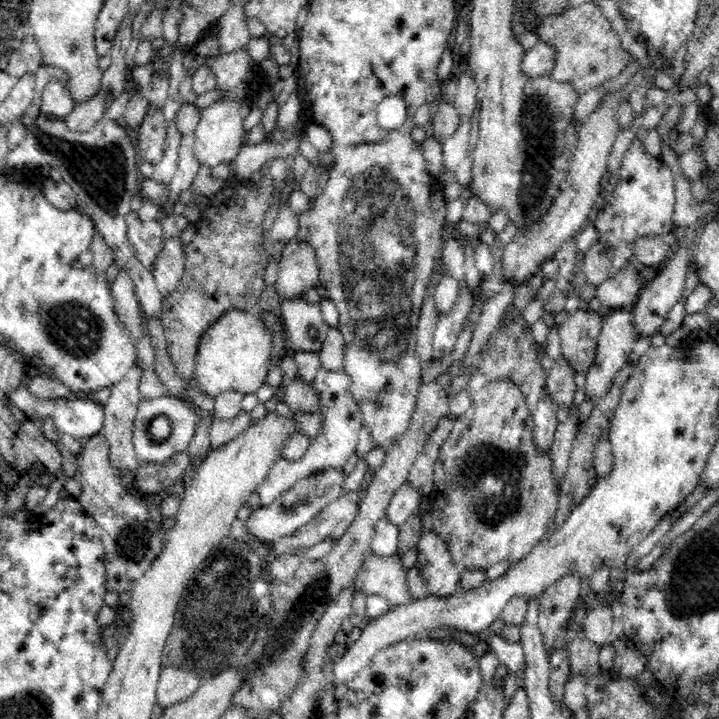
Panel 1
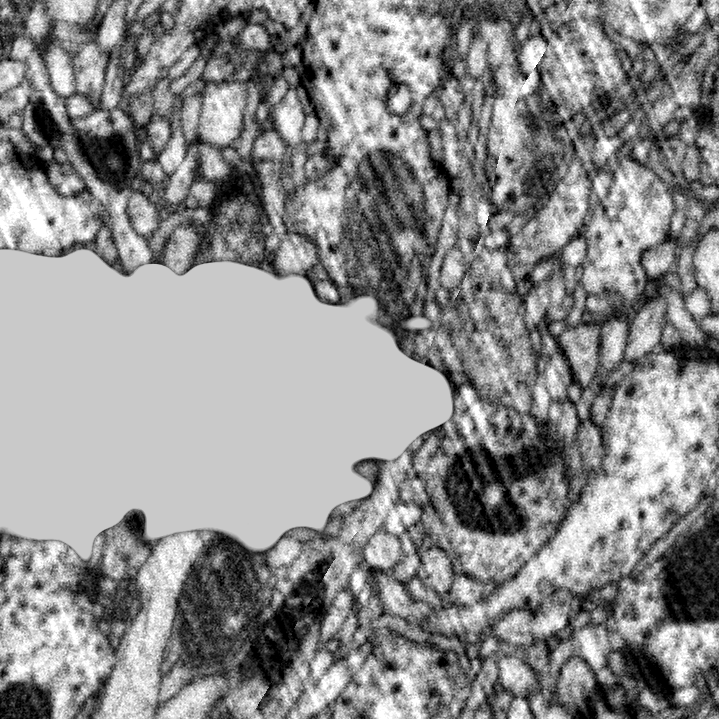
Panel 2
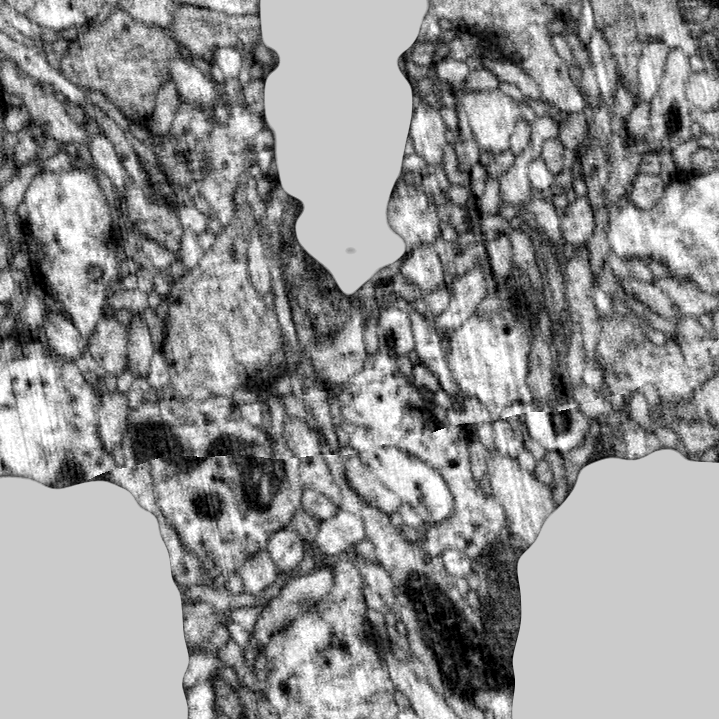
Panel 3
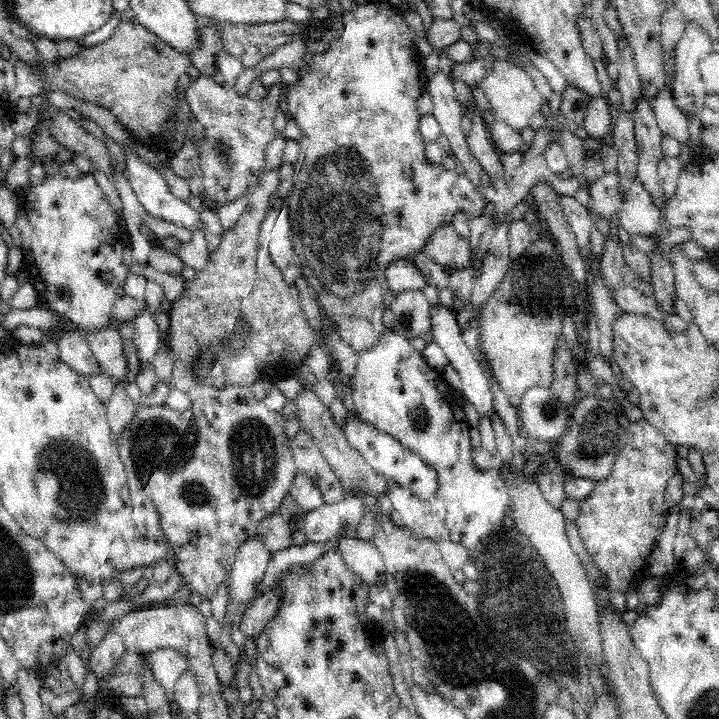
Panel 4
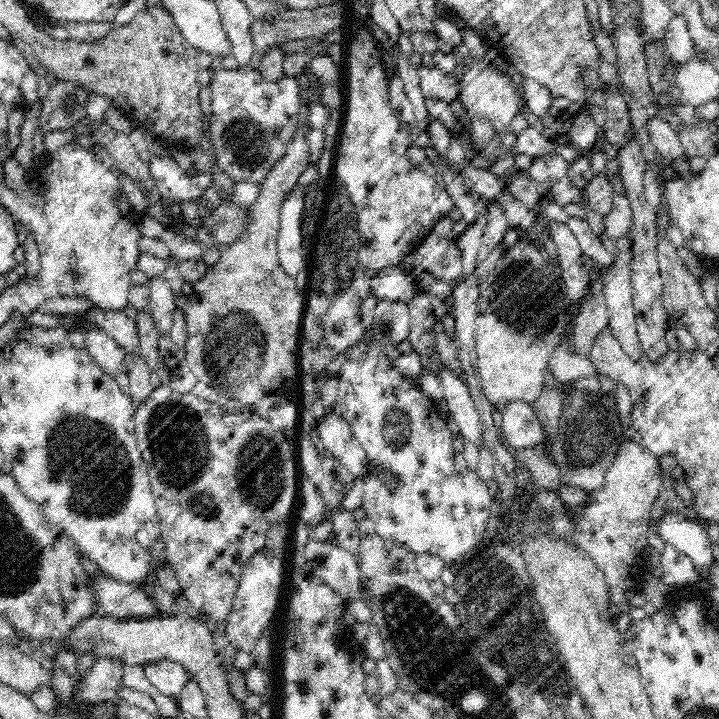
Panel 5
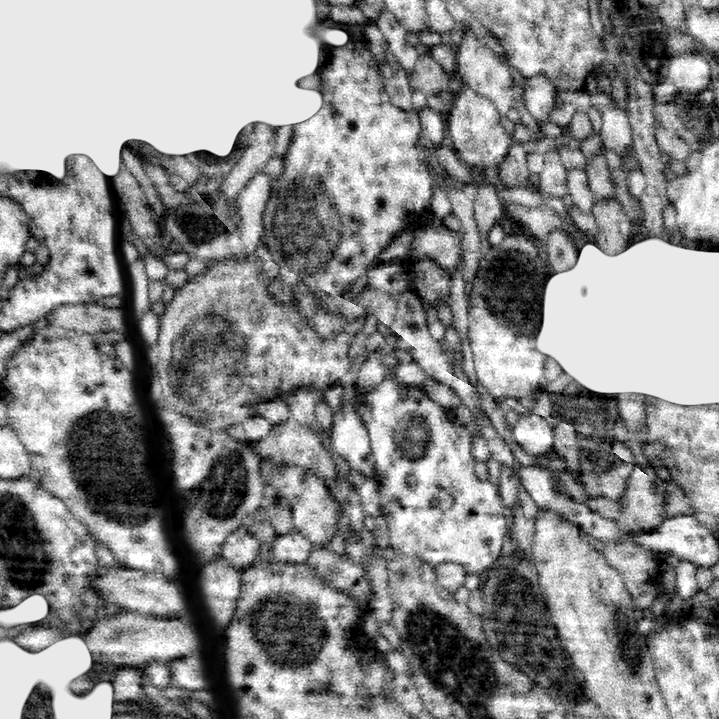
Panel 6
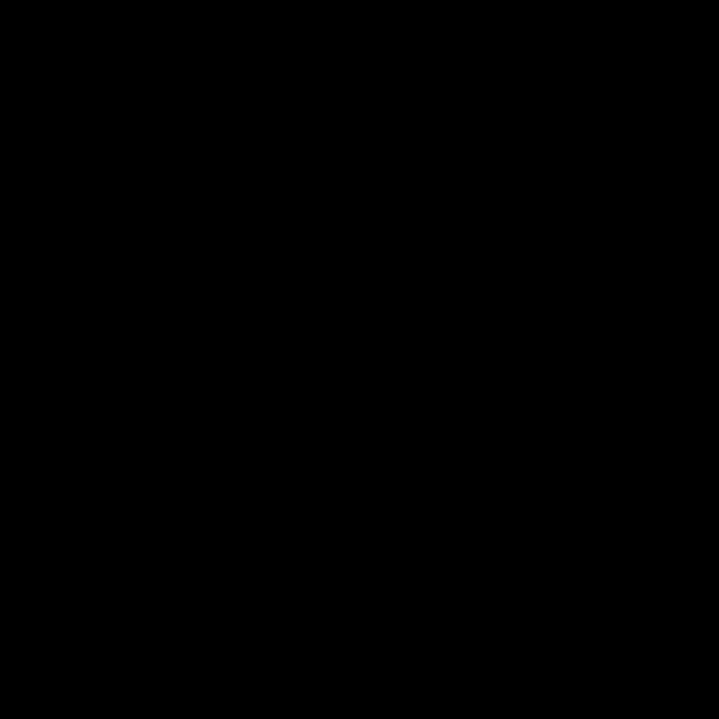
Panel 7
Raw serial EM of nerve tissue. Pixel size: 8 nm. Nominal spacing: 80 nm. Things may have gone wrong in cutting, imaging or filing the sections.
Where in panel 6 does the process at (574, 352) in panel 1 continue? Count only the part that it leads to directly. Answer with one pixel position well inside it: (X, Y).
(91, 318)

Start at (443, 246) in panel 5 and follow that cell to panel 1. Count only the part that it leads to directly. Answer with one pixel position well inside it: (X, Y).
(297, 270)

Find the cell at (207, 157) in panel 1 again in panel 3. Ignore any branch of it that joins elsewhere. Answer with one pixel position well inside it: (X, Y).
(492, 115)

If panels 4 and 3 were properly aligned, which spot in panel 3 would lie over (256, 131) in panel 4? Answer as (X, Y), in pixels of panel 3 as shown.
(249, 121)

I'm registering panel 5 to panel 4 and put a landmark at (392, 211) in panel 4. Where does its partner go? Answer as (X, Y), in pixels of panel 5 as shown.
(374, 223)

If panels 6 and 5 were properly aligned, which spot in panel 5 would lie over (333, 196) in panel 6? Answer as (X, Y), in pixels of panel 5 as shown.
(342, 201)

